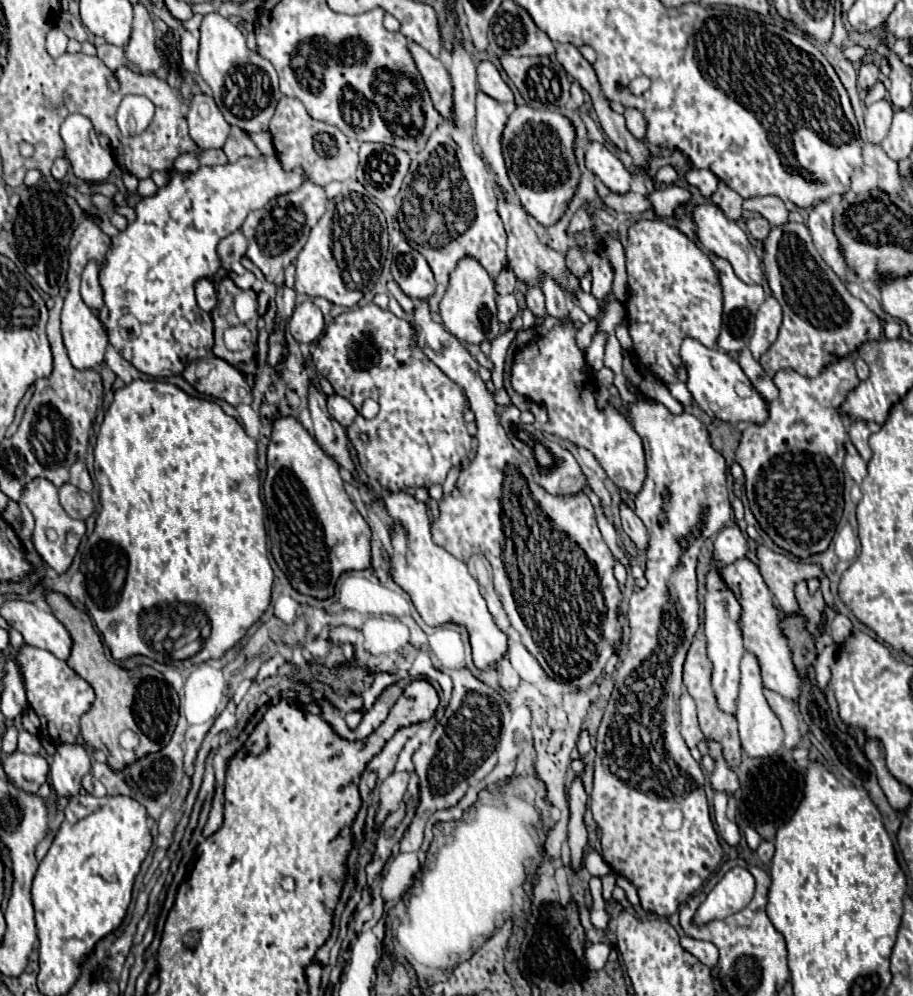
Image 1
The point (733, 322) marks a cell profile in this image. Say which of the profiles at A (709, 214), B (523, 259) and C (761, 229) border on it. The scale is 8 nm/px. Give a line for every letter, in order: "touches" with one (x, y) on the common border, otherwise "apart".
A: touches (733, 270)
B: apart
C: apart

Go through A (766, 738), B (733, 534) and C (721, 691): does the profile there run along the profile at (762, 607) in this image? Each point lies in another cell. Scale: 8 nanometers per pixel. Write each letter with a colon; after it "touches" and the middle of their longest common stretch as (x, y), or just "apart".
A: touches (758, 666)
B: touches (734, 561)
C: touches (737, 601)

